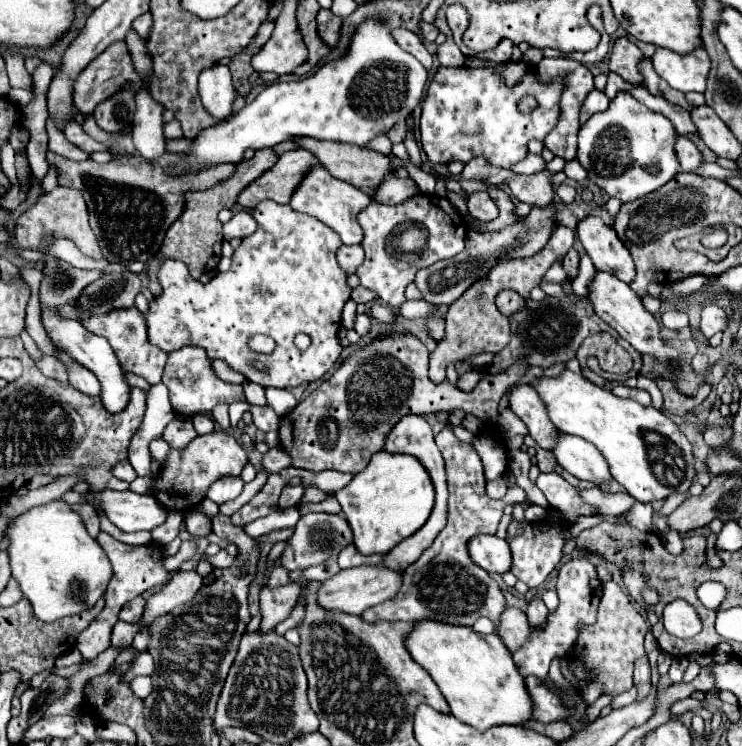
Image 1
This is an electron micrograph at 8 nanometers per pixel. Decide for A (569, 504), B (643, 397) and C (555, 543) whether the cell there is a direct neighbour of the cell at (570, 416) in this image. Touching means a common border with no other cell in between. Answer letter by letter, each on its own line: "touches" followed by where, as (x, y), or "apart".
A: apart
B: touches (630, 398)
C: apart

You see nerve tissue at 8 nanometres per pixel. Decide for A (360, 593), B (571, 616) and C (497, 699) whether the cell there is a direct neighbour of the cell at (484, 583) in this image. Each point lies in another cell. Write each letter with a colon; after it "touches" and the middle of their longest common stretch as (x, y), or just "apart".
A: touches (389, 599)
B: apart
C: touches (443, 622)

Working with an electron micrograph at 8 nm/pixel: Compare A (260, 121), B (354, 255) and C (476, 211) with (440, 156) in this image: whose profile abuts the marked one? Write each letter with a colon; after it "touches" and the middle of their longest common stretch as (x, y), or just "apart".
A: touches (424, 94)
B: apart
C: apart

